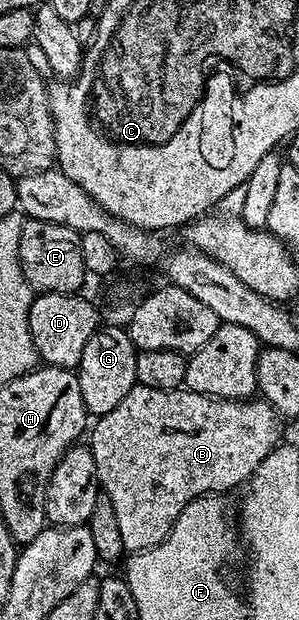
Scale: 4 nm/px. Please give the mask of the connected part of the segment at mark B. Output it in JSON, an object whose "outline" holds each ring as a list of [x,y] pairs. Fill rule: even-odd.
{"outline":[[[140,385],[131,388],[127,397],[123,397],[123,401],[119,401],[119,405],[115,405],[115,409],[111,409],[111,413],[100,416],[92,424],[91,434],[87,439],[87,446],[95,457],[97,482],[100,490],[111,497],[112,508],[115,509],[116,521],[119,524],[120,536],[123,537],[126,552],[140,552],[159,545],[171,533],[176,519],[183,509],[186,509],[189,502],[193,502],[201,496],[216,496],[218,493],[224,493],[223,491],[229,491],[232,487],[239,486],[240,483],[241,486],[248,484],[264,458],[282,442],[281,424],[283,424],[282,417],[277,414],[276,409],[269,402],[261,397],[250,397],[242,401],[239,399],[215,399],[212,395],[195,393],[188,389],[168,391],[167,389],[147,389]]]}

